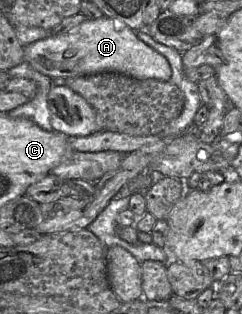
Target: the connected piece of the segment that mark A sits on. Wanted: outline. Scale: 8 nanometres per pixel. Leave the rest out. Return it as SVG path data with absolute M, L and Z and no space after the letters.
M106 16L87 19L67 34L49 35L46 39L24 46L24 61L35 71L52 79L116 72L138 80L166 82L172 75L171 66L163 55L138 39L135 31L123 22Z

